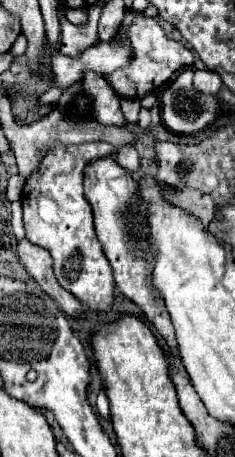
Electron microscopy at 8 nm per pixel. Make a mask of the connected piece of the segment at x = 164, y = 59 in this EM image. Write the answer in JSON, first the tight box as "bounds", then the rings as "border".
{"bounds":[106,16,194,98],"border":[[[136,16],[134,22],[132,22],[132,26],[128,28],[128,38],[130,38],[132,48],[134,48],[134,60],[132,60],[132,64],[126,66],[126,68],[120,68],[118,72],[112,72],[110,76],[106,76],[106,80],[110,82],[110,86],[120,96],[142,98],[148,92],[160,88],[164,82],[168,82],[178,68],[190,66],[194,62],[194,56],[192,56],[192,52],[186,46],[182,46],[176,40],[166,38],[166,34],[160,28],[160,24],[158,24],[156,18]]]}

